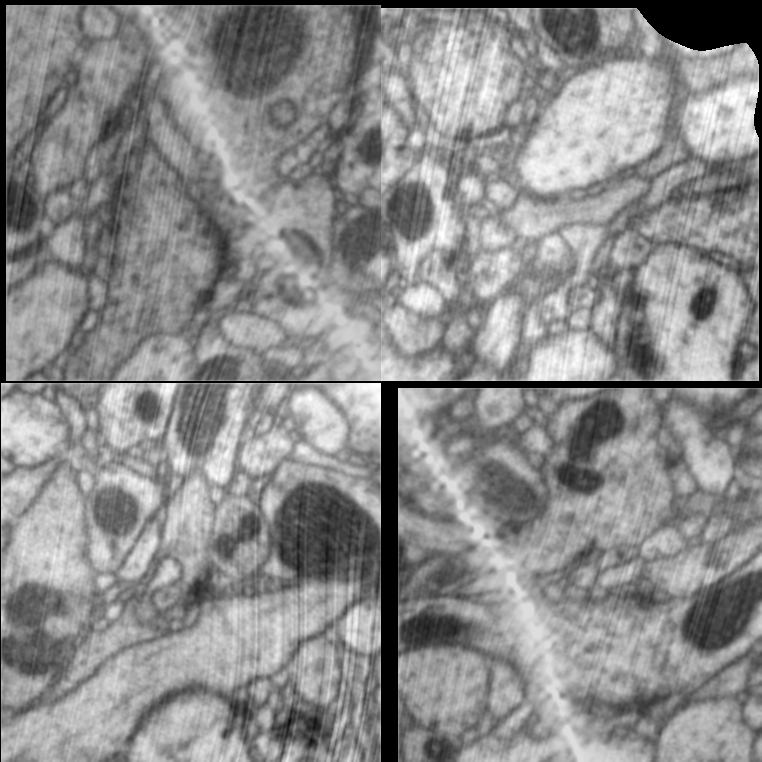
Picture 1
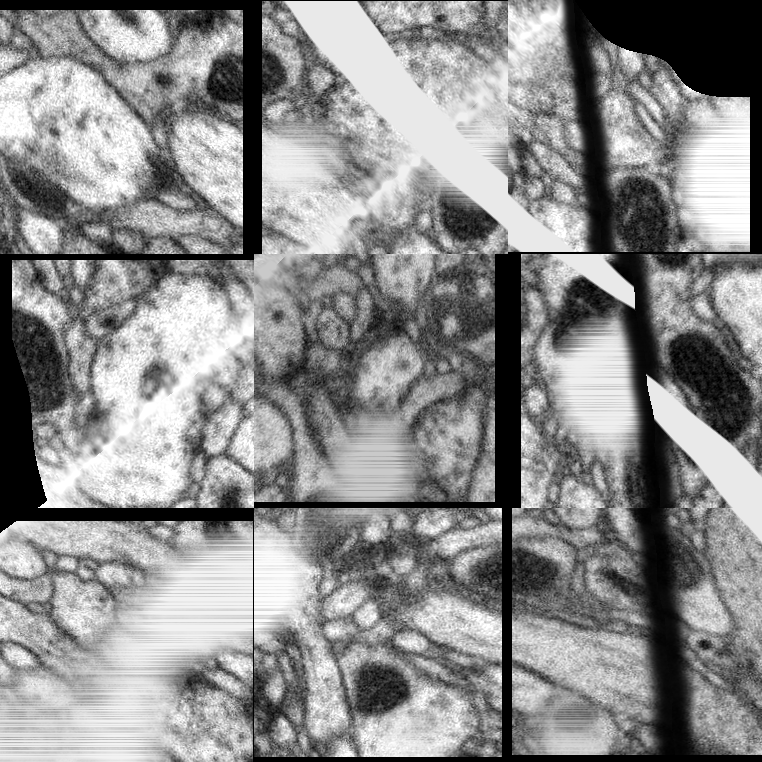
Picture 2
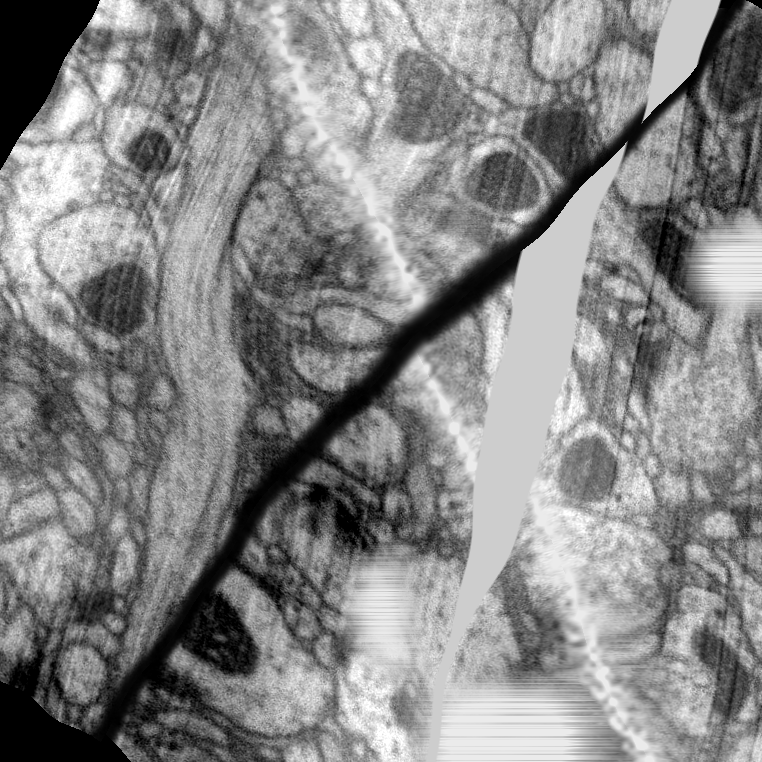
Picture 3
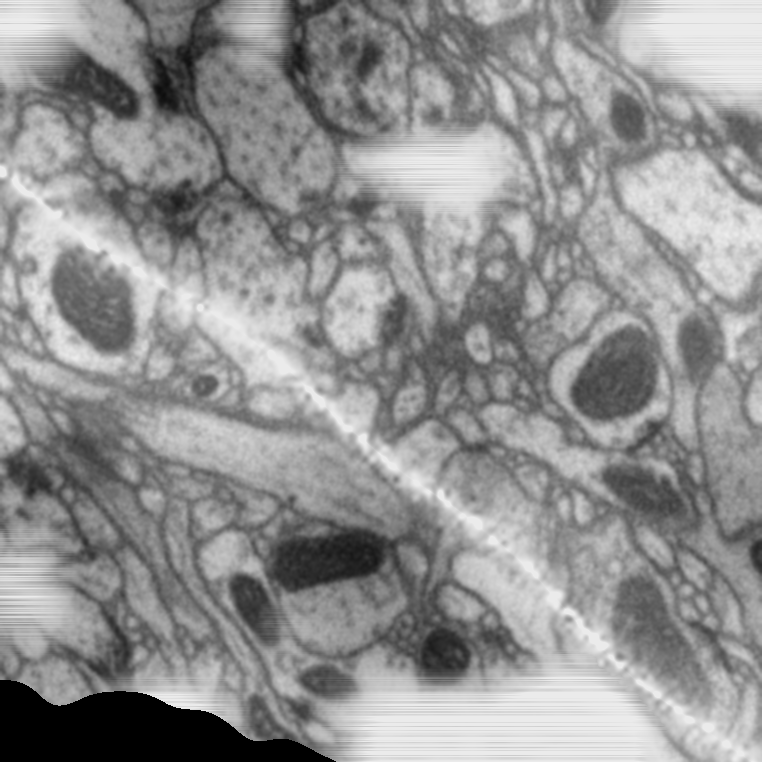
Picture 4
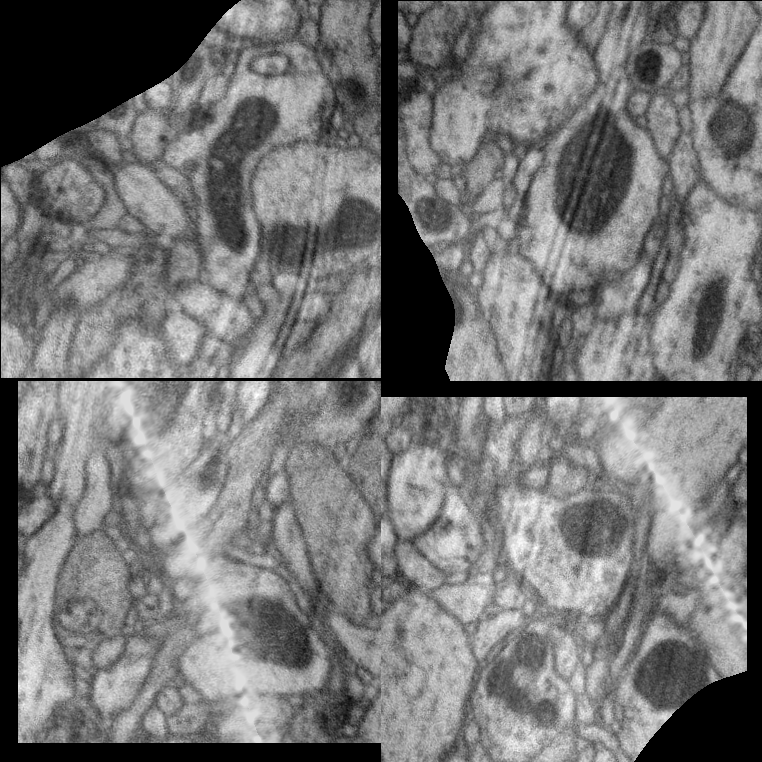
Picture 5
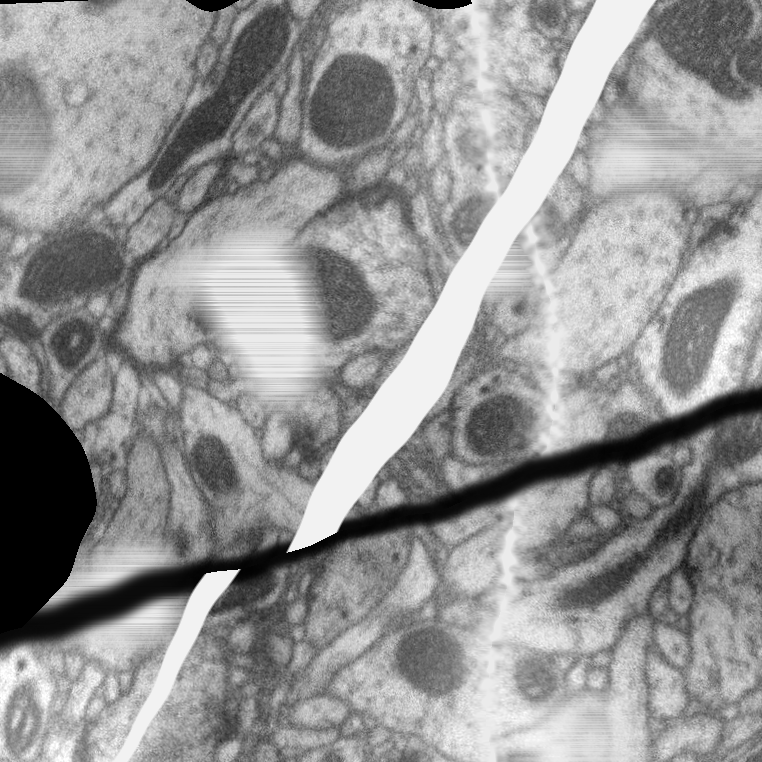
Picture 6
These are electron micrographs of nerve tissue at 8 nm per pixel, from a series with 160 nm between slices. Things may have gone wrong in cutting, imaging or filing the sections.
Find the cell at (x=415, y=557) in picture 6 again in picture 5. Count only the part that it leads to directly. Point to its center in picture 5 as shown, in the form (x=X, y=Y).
(x=95, y=505)

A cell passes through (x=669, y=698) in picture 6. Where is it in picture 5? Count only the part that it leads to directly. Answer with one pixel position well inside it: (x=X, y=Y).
(x=228, y=320)

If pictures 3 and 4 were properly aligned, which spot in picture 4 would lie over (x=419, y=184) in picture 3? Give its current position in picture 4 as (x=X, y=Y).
(x=582, y=437)

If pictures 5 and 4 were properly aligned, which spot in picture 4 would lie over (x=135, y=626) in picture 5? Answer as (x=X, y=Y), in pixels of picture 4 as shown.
(x=518, y=456)

